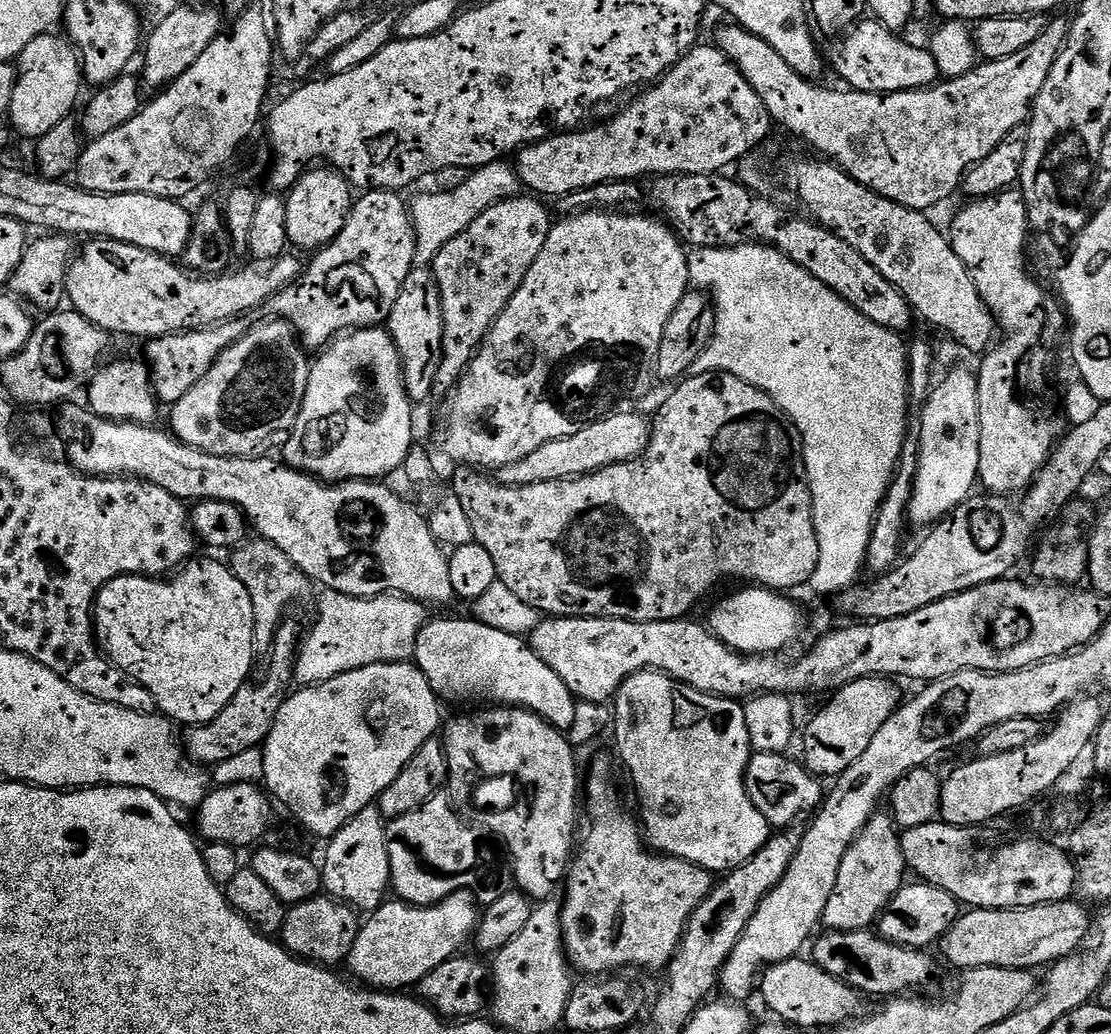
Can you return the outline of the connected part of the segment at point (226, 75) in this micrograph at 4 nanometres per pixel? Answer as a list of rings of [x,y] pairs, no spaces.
[[[250,6],[246,11],[239,13],[235,17],[236,25],[232,29],[221,31],[214,42],[210,42],[210,46],[206,46],[205,52],[198,58],[198,62],[194,62],[194,66],[190,66],[190,70],[186,70],[186,74],[182,74],[173,84],[167,85],[152,101],[145,103],[137,112],[134,118],[130,118],[130,122],[126,122],[126,126],[118,126],[118,130],[110,130],[110,134],[106,134],[97,140],[88,140],[84,145],[84,153],[80,155],[80,161],[76,163],[76,171],[74,180],[79,187],[84,188],[88,192],[101,192],[102,194],[150,194],[158,198],[166,198],[177,202],[187,201],[187,196],[191,192],[196,192],[248,139],[252,136],[252,131],[256,128],[256,123],[261,123],[262,117],[265,115],[264,99],[268,96],[268,83],[272,80],[272,52],[274,56],[274,36],[270,31],[270,20],[264,12],[256,6]]]

